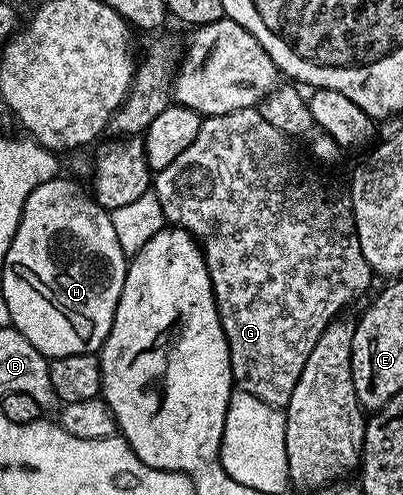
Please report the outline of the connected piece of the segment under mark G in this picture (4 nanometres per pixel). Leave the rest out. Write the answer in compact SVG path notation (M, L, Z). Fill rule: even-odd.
M257 108L212 114L202 118L196 140L152 178L152 192L160 200L163 219L189 230L206 256L220 324L228 340L234 386L279 408L292 400L292 388L326 325L372 279L354 226L353 206L326 190L320 179L306 175L293 145Z

